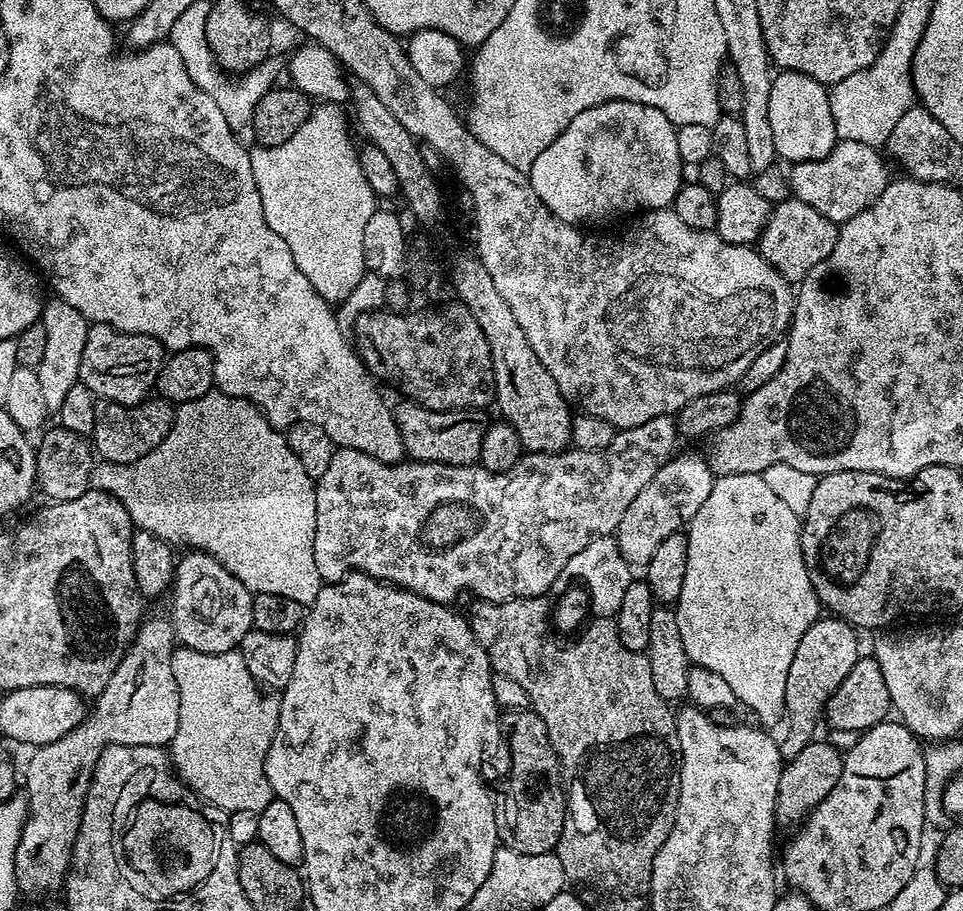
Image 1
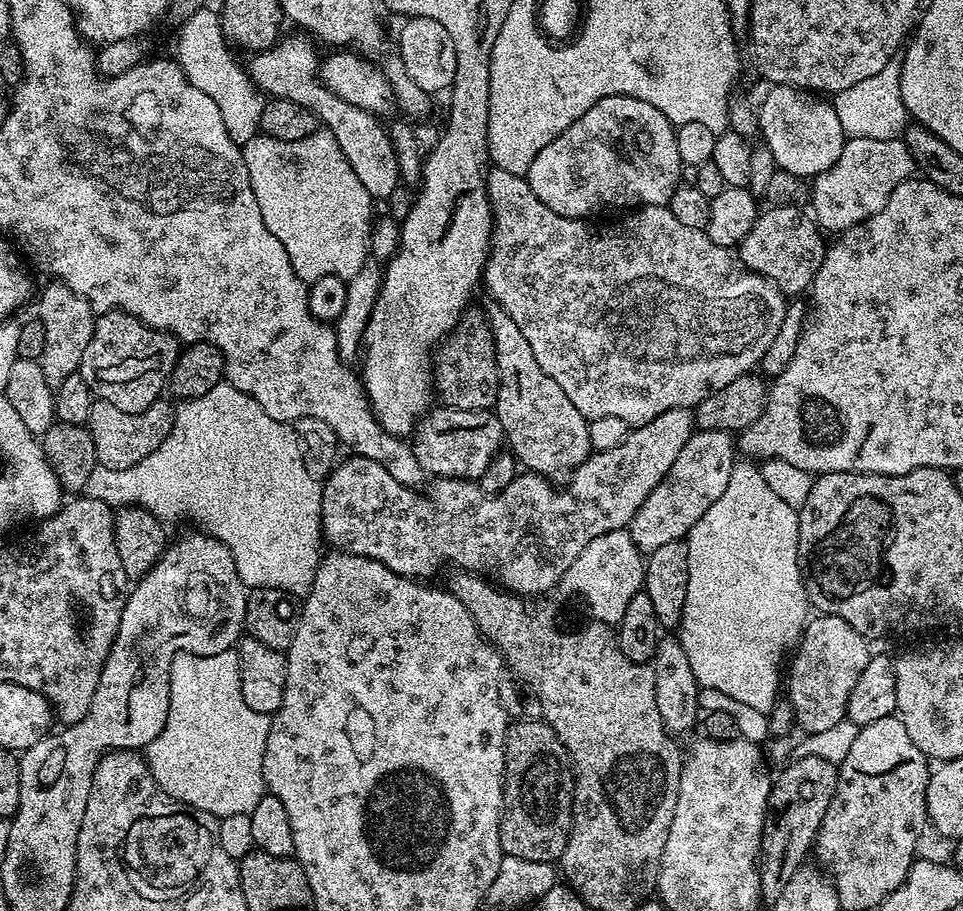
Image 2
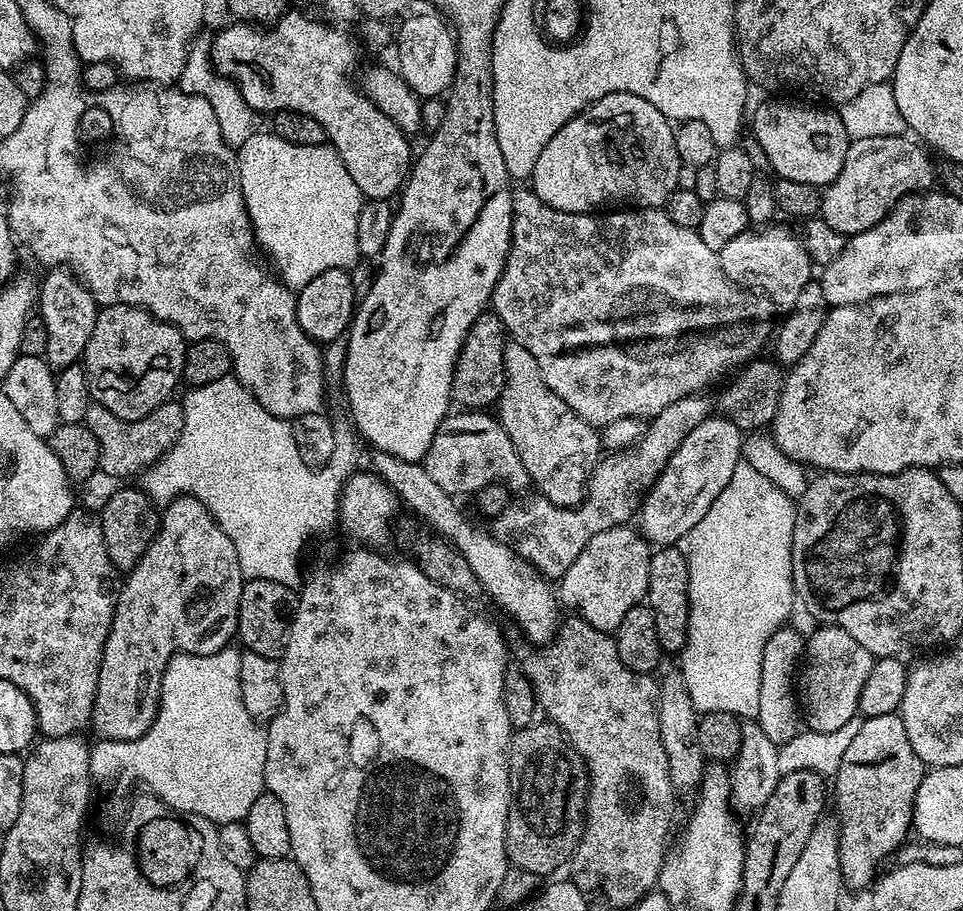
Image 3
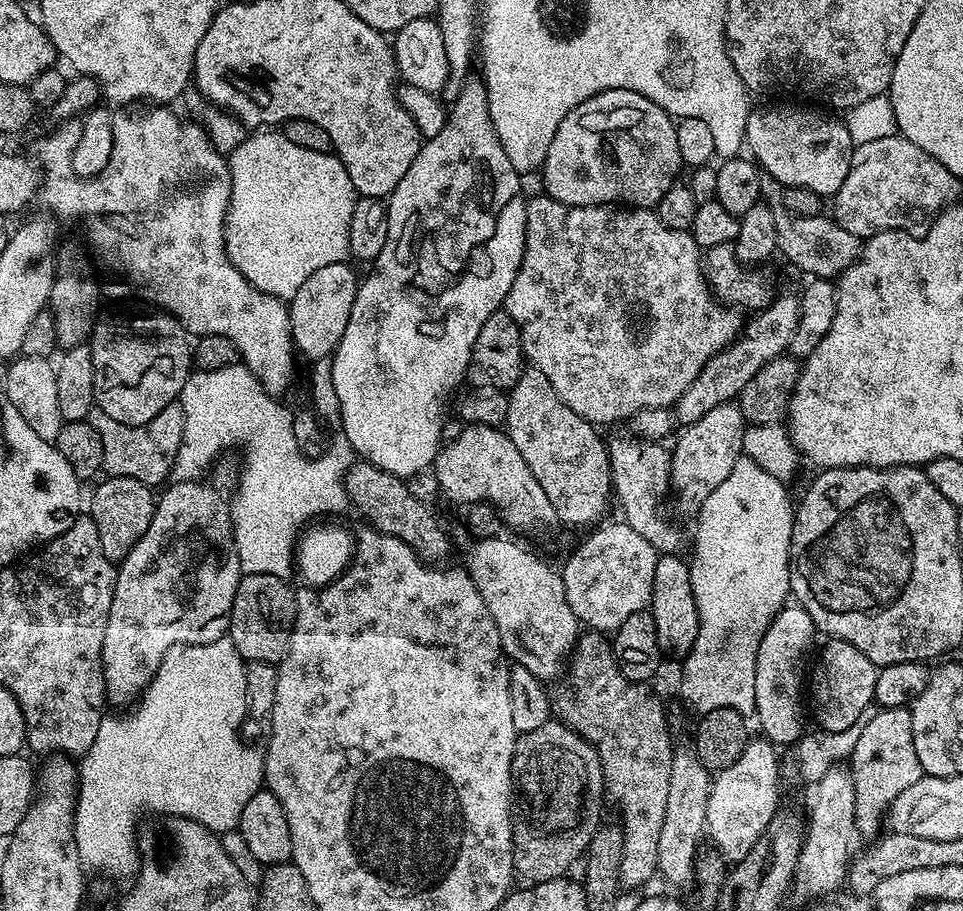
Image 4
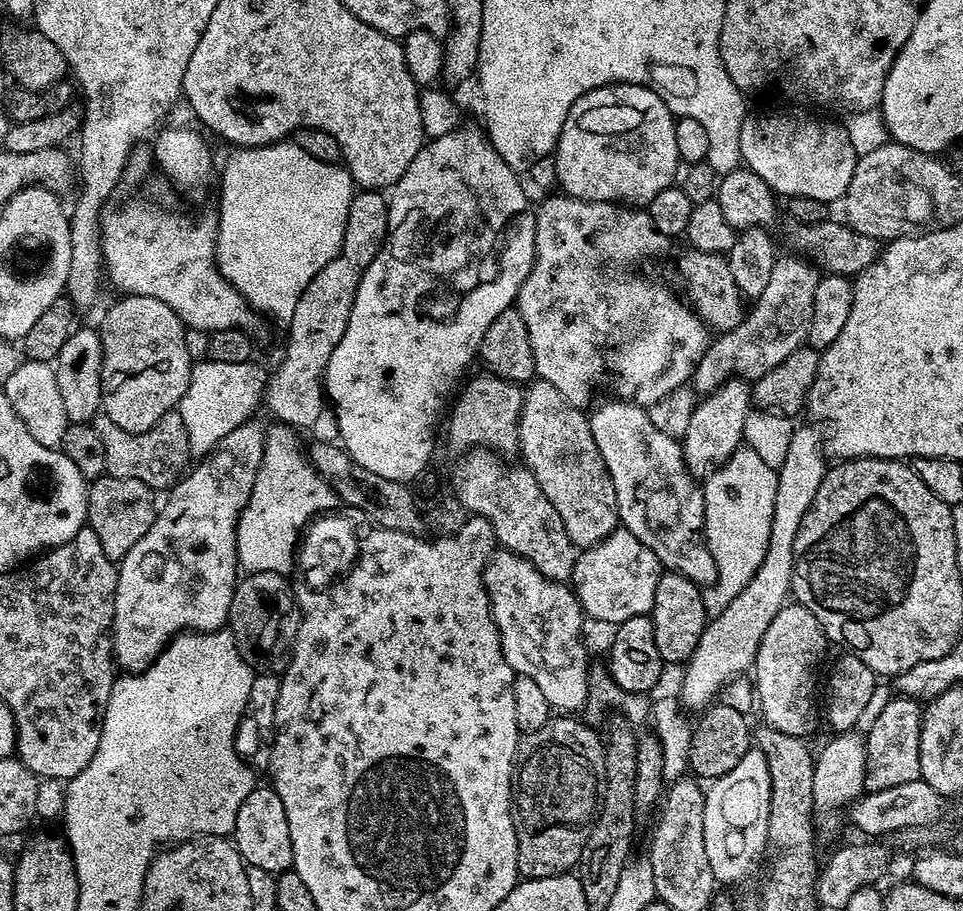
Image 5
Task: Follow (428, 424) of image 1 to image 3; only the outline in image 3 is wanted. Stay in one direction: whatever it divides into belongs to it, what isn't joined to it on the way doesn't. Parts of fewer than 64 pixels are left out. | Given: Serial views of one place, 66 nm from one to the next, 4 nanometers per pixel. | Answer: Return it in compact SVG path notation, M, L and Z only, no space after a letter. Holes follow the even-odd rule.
M484 410L456 411L444 417L430 442L430 450L426 450L422 461L426 474L453 498L471 497L487 484L499 483L509 493L523 493L530 484L526 466L522 466L522 458L518 458L518 450L514 450L514 442L510 442L510 434L506 434L499 419L487 416L489 413Z

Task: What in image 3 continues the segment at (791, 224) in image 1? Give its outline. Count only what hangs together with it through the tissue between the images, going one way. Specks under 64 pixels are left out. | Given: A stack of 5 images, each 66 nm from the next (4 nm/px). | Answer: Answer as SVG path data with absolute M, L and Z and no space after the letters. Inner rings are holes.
M772 222L763 230L738 234L738 238L722 246L718 255L720 269L733 284L766 294L777 309L791 310L796 307L802 289L813 283L812 256L807 246L786 225L780 223Z

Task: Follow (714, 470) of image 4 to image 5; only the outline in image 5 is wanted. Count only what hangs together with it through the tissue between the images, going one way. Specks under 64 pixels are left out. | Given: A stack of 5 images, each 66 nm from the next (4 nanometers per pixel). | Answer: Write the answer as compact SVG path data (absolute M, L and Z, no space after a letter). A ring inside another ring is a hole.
M740 378L725 380L722 386L707 393L697 403L690 414L690 426L686 426L682 441L685 465L696 478L707 477L708 473L725 464L736 448L741 447L751 404L749 385Z

